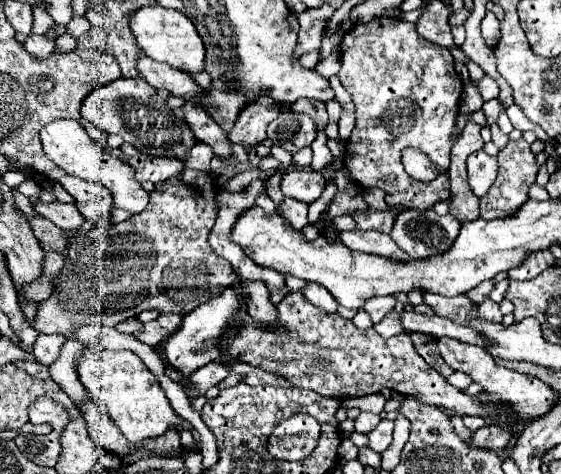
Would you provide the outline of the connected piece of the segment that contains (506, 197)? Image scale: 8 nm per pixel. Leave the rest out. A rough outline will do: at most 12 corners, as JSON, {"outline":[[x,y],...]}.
{"outline":[[509,141],[499,175],[481,197],[481,217],[499,219],[525,203],[537,179],[529,143]]}

